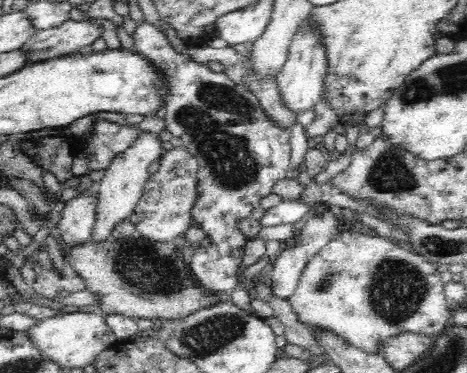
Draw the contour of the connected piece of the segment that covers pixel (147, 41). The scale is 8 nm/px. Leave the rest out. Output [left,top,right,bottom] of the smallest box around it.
[132,19,292,292]

